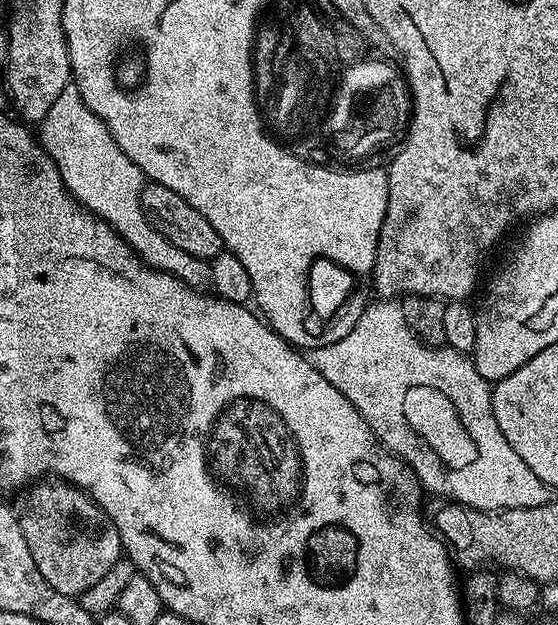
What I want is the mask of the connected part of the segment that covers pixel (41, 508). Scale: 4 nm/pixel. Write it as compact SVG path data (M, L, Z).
M48 478L43 482L36 482L27 489L28 497L24 500L24 512L19 513L19 520L23 534L26 536L26 545L34 556L37 570L58 594L80 597L83 592L90 590L94 582L106 578L110 566L121 559L120 535L110 522L110 518L92 501L92 497L81 488L74 487L59 478Z

